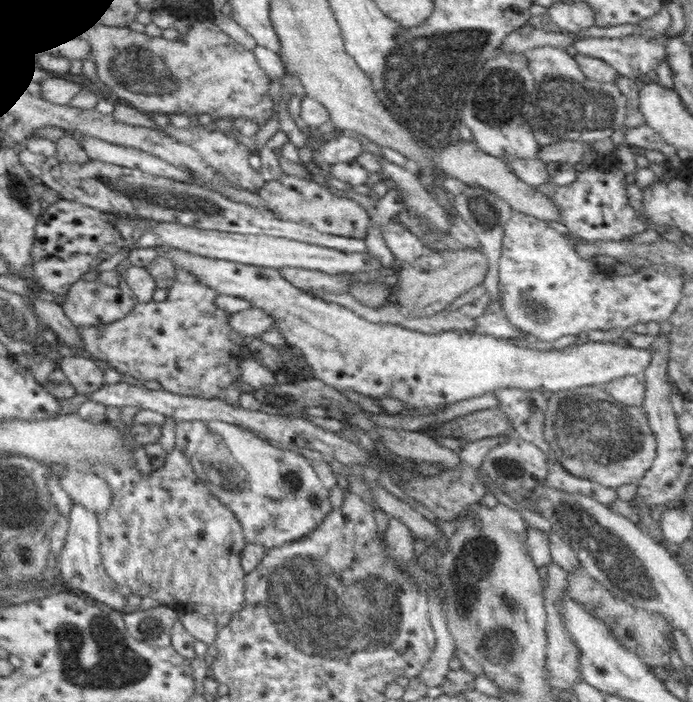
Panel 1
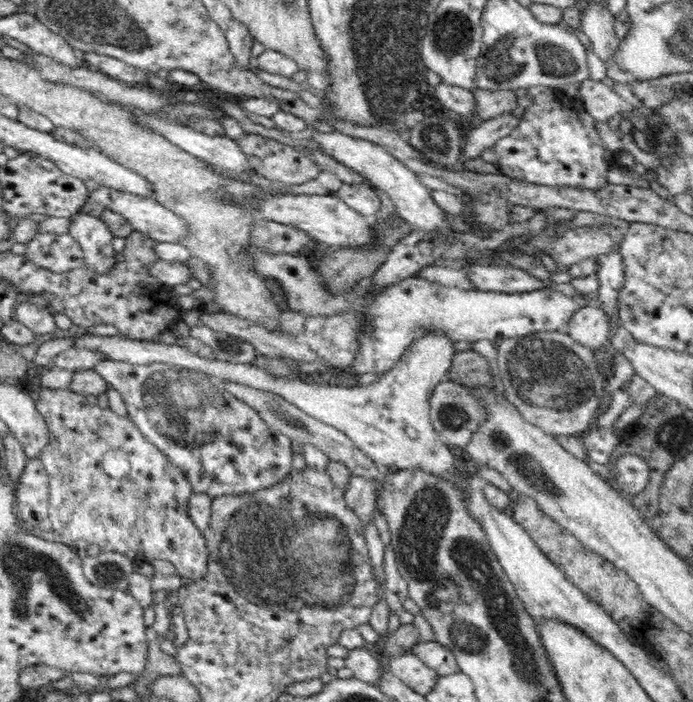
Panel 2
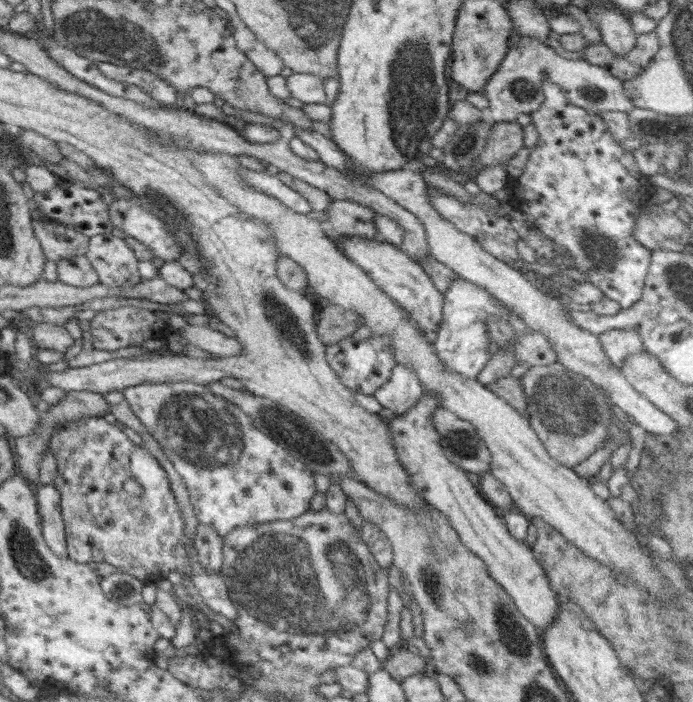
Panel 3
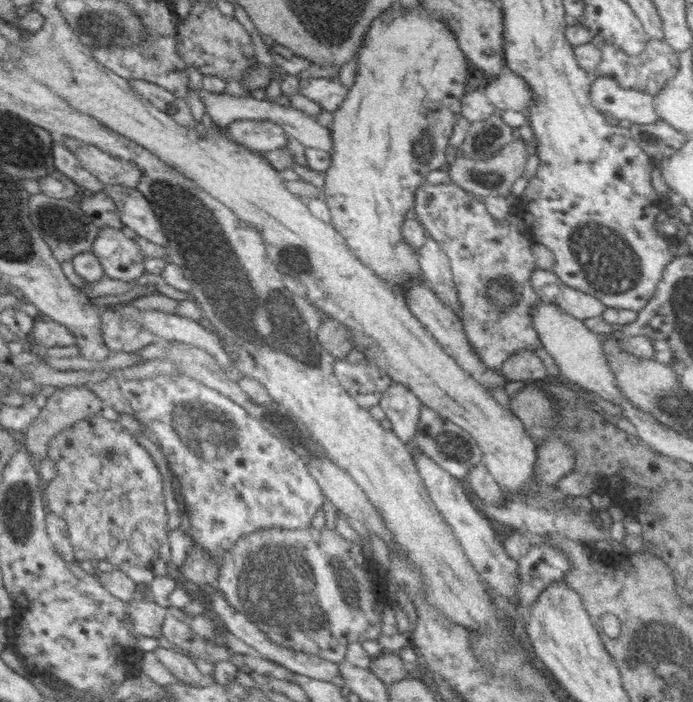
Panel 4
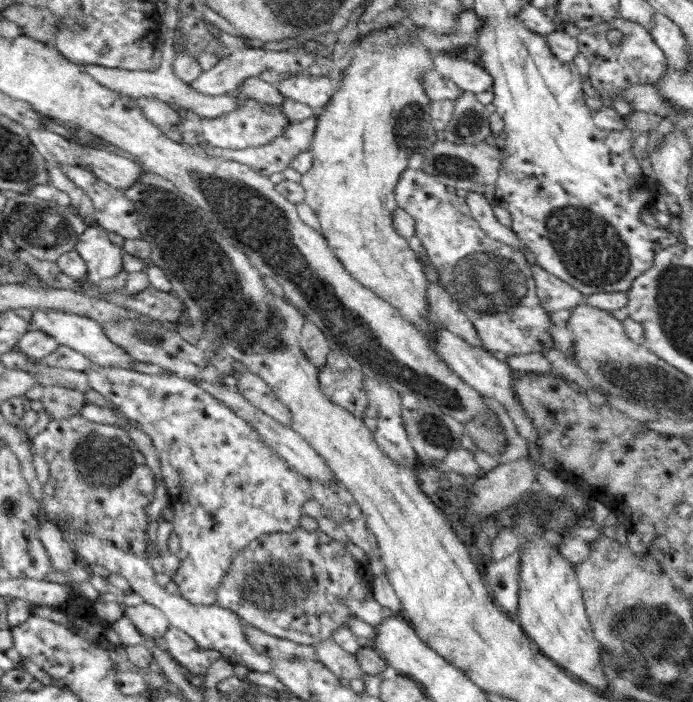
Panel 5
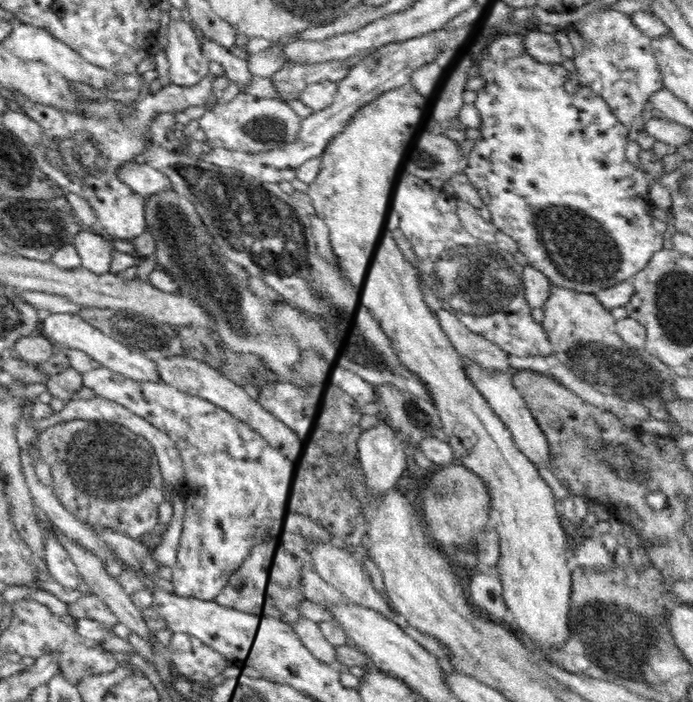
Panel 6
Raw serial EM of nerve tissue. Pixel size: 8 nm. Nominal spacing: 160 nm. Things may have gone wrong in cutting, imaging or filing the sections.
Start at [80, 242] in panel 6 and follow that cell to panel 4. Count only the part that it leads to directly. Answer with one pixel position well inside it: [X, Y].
[121, 258]

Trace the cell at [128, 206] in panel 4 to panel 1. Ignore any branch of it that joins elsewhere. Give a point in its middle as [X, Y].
[425, 371]

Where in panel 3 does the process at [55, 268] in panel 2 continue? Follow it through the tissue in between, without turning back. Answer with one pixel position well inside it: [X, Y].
[76, 271]

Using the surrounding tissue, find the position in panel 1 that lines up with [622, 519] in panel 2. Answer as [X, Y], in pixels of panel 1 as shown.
[664, 573]

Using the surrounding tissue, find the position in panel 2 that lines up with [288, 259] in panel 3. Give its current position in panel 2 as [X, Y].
[263, 235]

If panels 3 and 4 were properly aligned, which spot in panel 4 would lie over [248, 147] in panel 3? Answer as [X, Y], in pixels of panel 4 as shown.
[264, 149]

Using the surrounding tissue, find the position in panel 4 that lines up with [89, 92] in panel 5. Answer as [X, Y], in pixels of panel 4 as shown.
[106, 89]

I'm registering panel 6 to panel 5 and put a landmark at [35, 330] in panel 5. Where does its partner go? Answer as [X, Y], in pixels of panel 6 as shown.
[38, 331]

